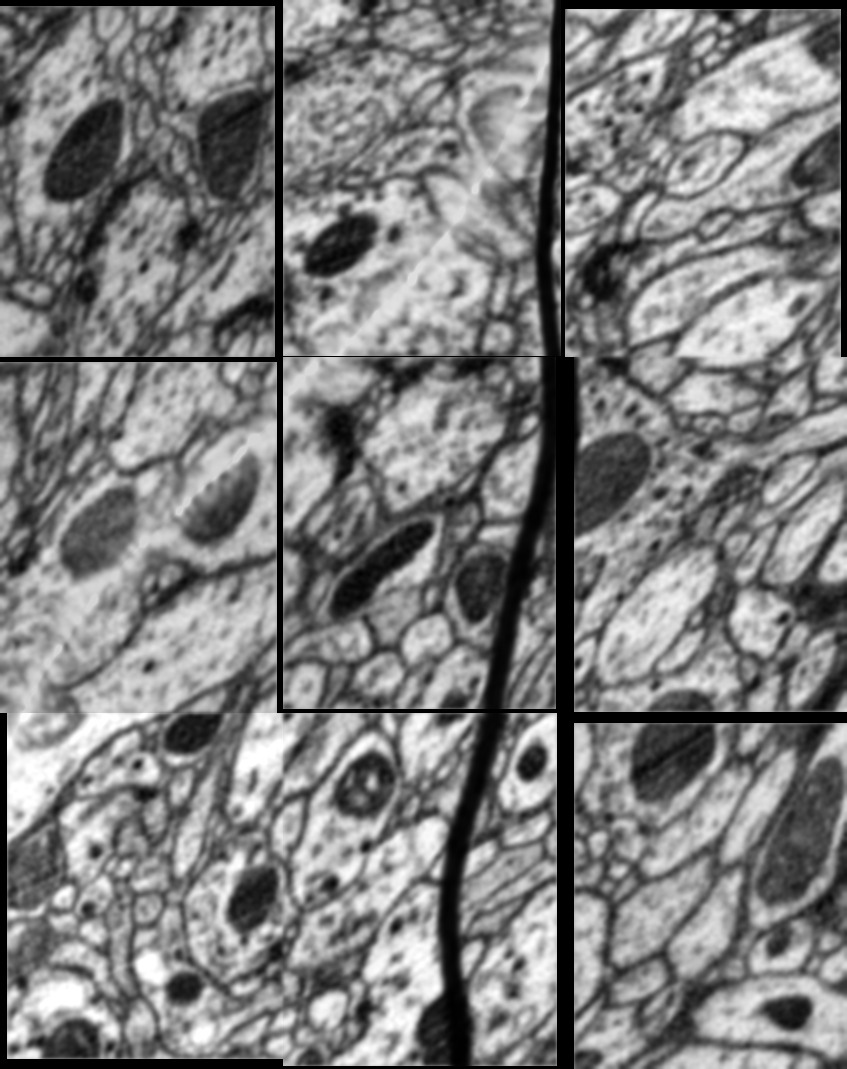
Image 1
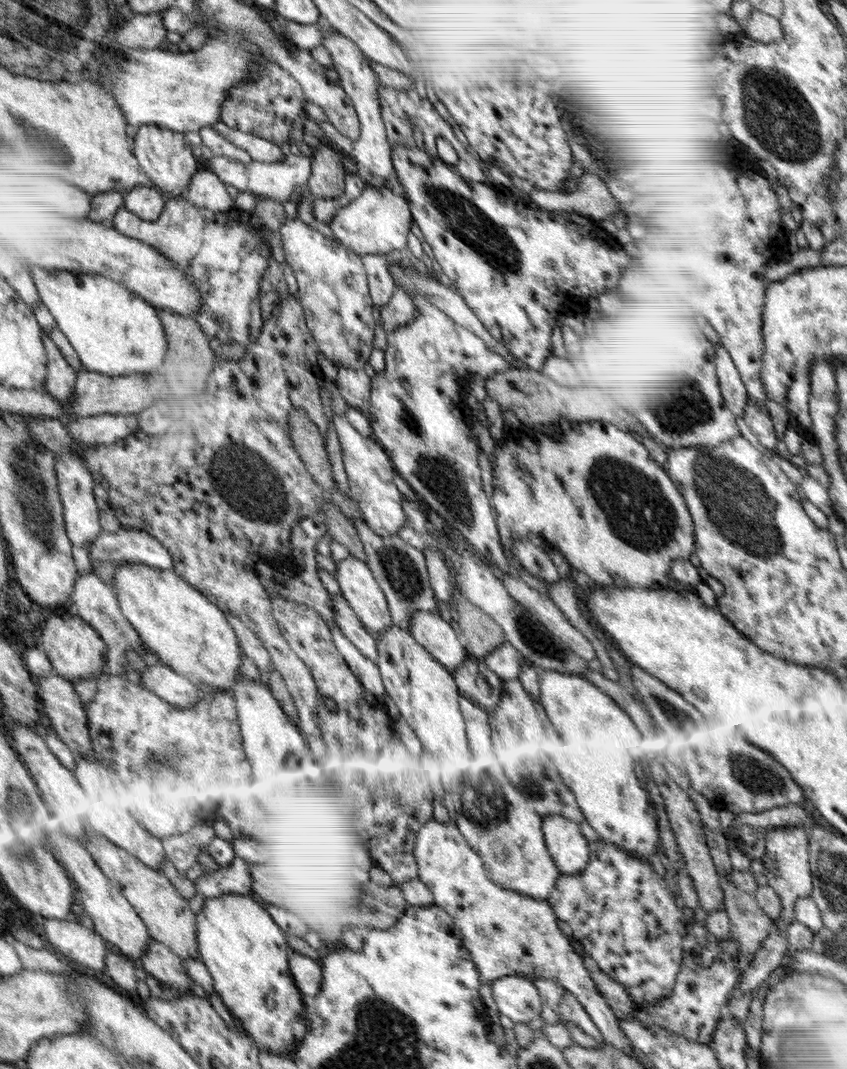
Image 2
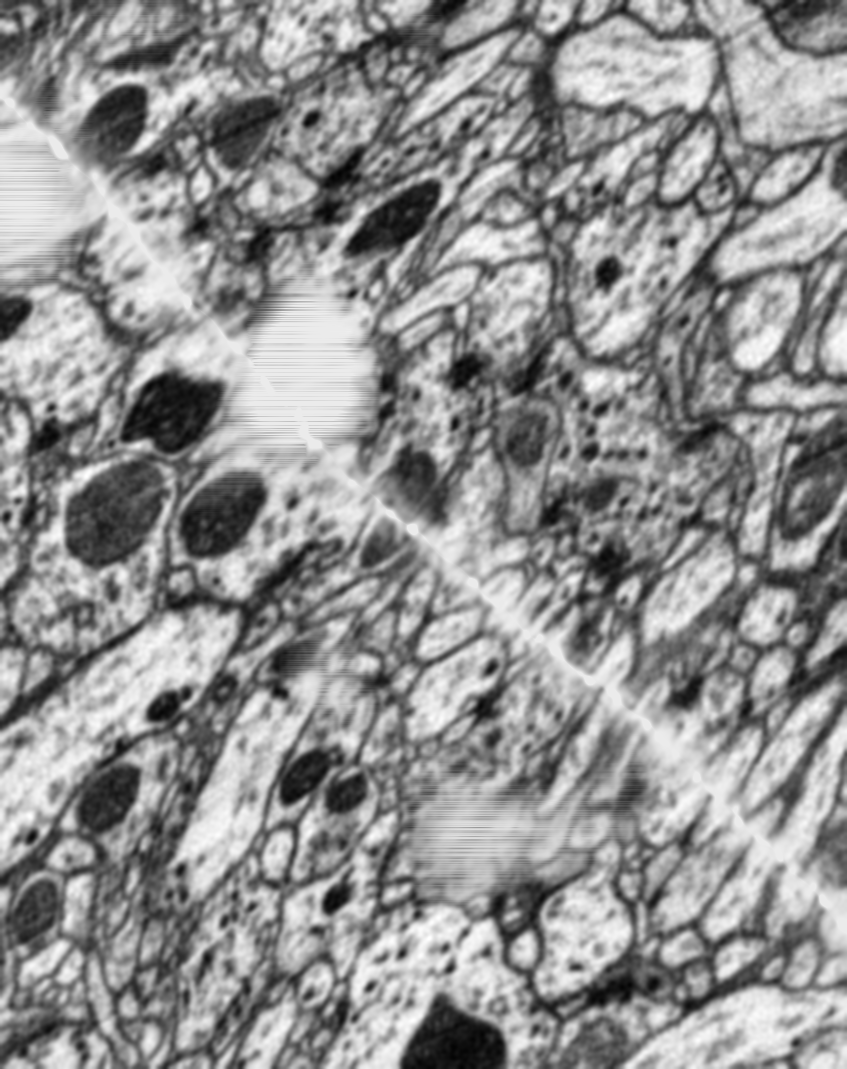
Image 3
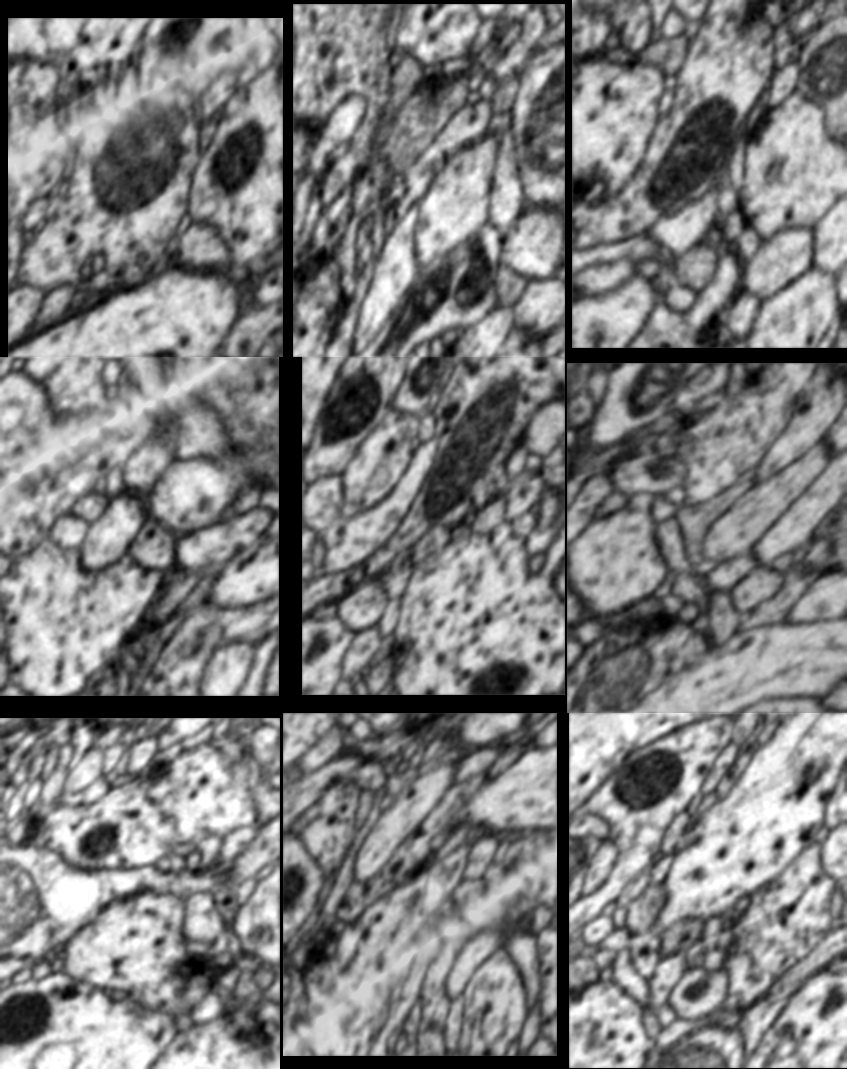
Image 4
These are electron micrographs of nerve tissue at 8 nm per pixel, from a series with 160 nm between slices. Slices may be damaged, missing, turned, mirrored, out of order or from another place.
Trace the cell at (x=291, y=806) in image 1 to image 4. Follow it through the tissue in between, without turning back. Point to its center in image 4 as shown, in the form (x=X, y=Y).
(x=322, y=504)

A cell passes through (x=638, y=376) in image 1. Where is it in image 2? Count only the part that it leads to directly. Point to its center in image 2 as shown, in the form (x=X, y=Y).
(x=187, y=363)

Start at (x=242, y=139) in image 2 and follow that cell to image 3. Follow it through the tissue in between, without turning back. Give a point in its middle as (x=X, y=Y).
(x=563, y=179)

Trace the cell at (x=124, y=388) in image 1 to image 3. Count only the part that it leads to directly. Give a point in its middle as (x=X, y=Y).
(x=108, y=416)

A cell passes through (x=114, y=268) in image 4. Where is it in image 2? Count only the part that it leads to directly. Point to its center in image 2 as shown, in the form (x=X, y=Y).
(x=788, y=595)

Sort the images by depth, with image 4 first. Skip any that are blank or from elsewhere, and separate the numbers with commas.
4, 3, 2, 1

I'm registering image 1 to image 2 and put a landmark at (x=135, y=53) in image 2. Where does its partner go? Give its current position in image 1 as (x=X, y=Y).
(x=732, y=67)

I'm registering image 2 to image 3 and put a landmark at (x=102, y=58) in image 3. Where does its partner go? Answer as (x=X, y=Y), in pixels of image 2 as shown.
(x=796, y=43)

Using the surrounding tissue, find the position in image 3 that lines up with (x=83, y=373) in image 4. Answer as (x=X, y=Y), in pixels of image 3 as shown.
(x=668, y=17)

